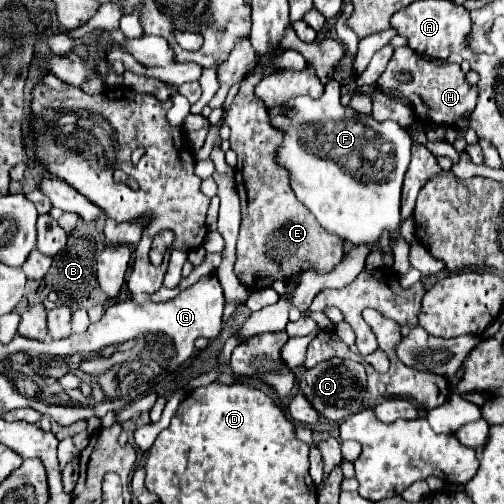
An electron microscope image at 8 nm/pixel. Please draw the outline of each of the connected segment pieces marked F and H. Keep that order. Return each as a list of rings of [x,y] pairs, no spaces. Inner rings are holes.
[[[329,80],[325,86],[325,94],[319,100],[309,96],[299,96],[295,100],[287,100],[283,108],[285,114],[291,116],[291,126],[285,130],[285,140],[277,152],[287,170],[291,170],[291,188],[295,196],[313,212],[317,222],[329,232],[339,236],[341,240],[359,246],[371,246],[373,252],[381,252],[379,240],[383,234],[401,236],[403,216],[401,216],[401,188],[403,178],[411,162],[411,146],[415,128],[423,128],[419,120],[413,122],[411,128],[403,128],[397,122],[385,120],[377,122],[373,116],[359,114],[349,106],[341,106],[341,84],[337,80]]]
[[[397,48],[387,70],[377,80],[379,90],[395,90],[397,94],[407,96],[413,102],[415,116],[423,120],[423,124],[443,124],[443,126],[459,126],[461,118],[469,114],[477,104],[477,86],[469,86],[463,78],[459,64],[448,63],[437,66],[427,62],[411,52],[411,48]],[[397,72],[407,72],[411,76],[409,82],[399,82],[395,78]]]

